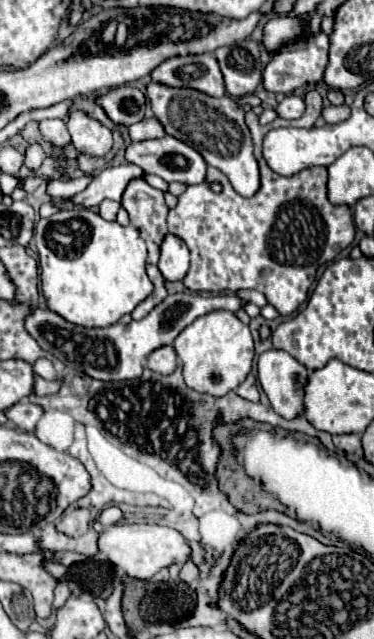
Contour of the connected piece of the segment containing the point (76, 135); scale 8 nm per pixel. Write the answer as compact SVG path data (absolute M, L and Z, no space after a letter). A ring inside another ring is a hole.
M73 111L69 115L67 129L69 129L73 145L85 155L101 157L113 145L111 131L99 119L91 117L85 111Z

